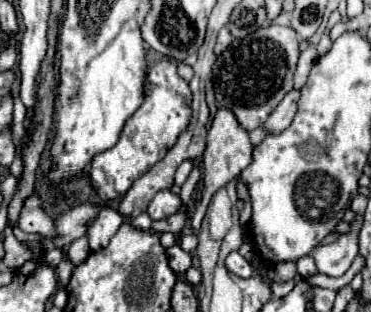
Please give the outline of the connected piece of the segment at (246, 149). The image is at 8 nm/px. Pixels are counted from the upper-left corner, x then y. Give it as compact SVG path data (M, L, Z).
M221 107L213 119L213 125L207 133L207 147L205 147L205 153L203 153L203 191L201 191L201 199L197 201L197 207L195 207L195 213L191 217L191 227L193 231L197 233L201 229L201 221L205 217L205 211L207 211L207 205L211 201L211 197L217 193L217 189L225 187L231 179L239 177L239 173L251 163L253 159L253 145L249 141L249 133L241 127L241 123L237 121L237 117Z

